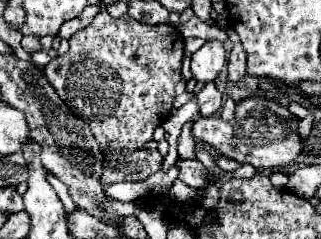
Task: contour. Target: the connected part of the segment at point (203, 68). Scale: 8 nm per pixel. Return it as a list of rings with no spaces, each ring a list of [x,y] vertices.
[[[209,40],[201,50],[197,50],[191,56],[193,80],[197,80],[199,84],[213,82],[223,66],[225,66],[225,50],[223,42],[219,40]]]

